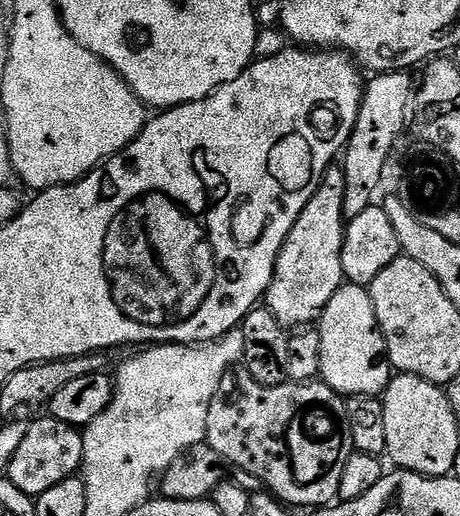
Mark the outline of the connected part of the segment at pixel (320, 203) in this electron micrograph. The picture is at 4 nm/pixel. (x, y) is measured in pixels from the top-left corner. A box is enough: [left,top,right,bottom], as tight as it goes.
[266,167,345,327]

